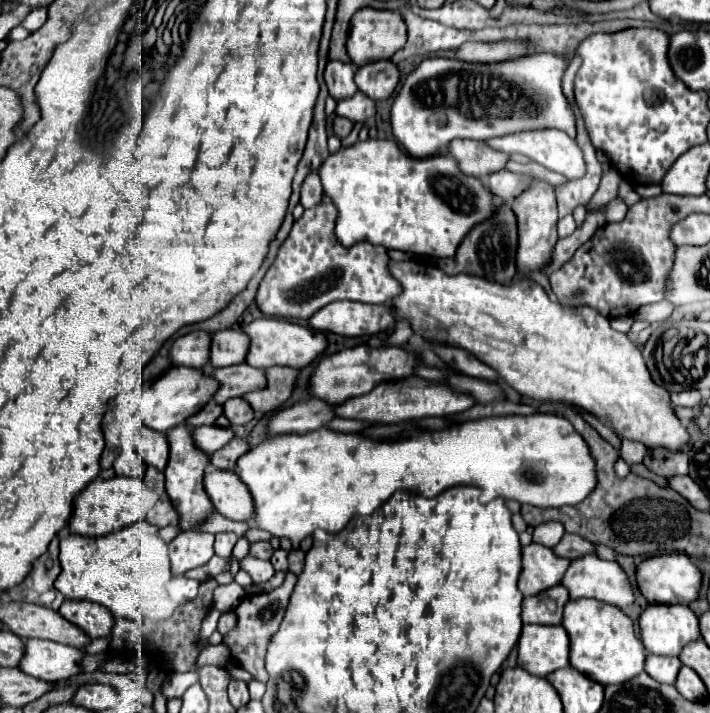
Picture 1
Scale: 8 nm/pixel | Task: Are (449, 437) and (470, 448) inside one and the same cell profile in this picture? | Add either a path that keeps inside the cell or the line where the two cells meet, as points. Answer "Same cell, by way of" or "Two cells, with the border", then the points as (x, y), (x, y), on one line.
Same cell, by way of (460, 441)

